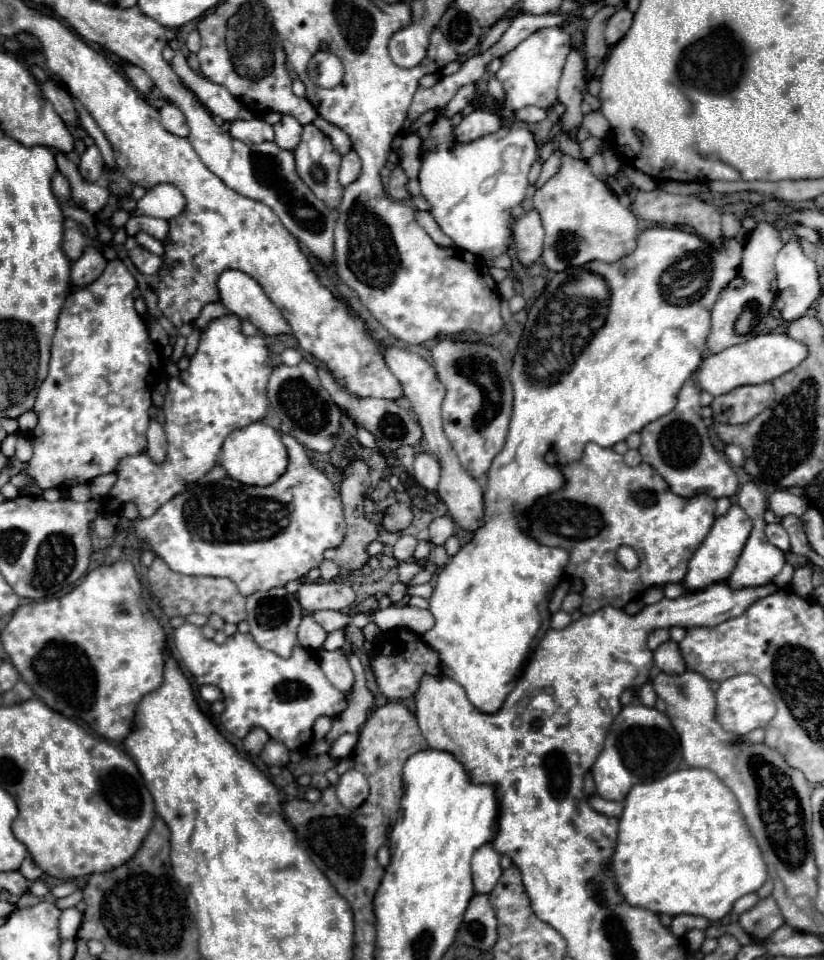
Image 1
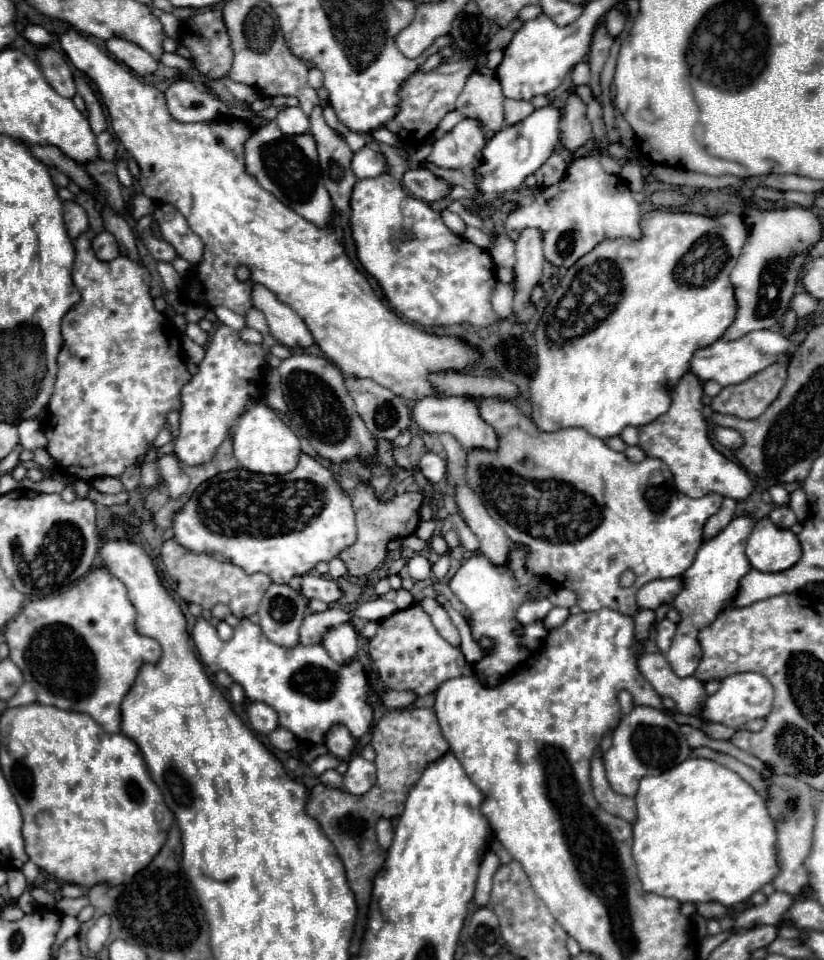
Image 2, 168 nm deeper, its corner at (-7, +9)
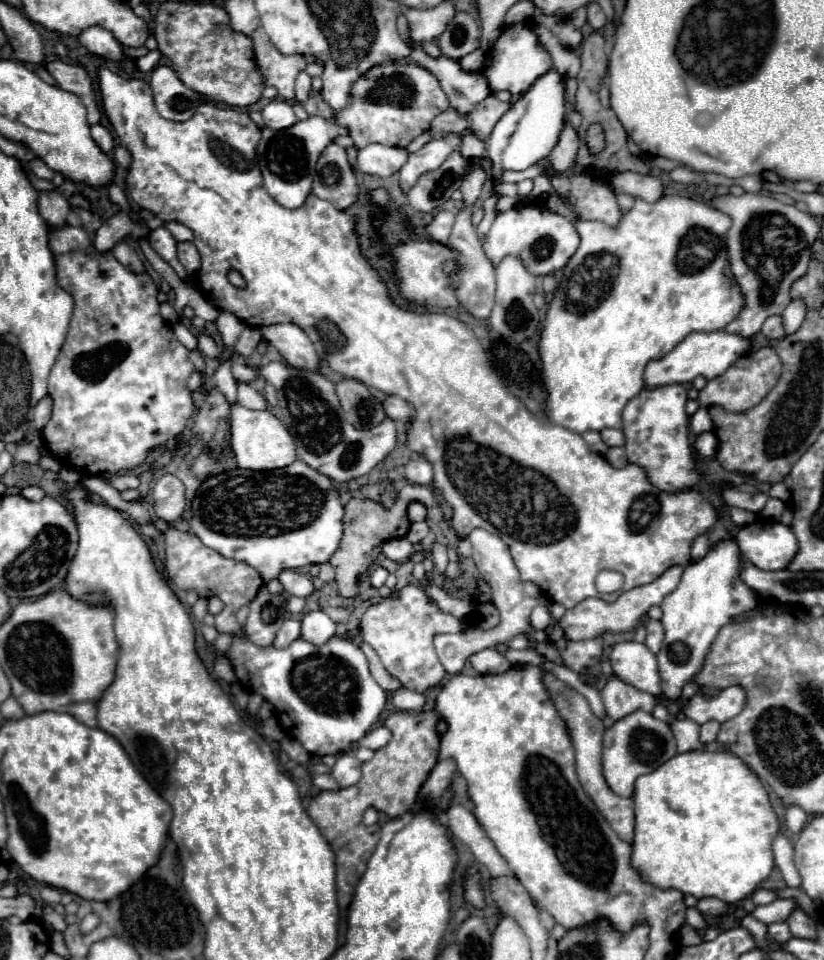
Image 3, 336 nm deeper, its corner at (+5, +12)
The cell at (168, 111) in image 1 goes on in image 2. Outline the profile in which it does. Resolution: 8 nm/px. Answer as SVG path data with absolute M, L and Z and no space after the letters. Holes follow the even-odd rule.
M190 80L172 82L166 102L178 122L212 122L222 114L222 102L214 94L198 90Z

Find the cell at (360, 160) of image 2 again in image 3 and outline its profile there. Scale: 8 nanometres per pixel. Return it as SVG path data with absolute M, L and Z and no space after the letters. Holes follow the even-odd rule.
M368 145L358 151L358 171L378 177L390 177L408 161L408 151L400 147Z

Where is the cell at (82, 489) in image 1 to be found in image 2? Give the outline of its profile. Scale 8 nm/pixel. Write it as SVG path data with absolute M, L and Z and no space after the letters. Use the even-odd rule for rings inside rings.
M108 476L90 480L90 488L96 490L96 492L102 492L102 494L116 494L116 492L124 490L124 486L118 478L108 478Z

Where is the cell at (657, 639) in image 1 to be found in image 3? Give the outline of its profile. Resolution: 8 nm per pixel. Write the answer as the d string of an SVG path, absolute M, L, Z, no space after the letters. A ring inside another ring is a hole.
M648 619L646 621L646 631L648 631L648 635L646 635L644 645L656 655L660 651L660 647L662 647L662 639L664 639L662 623L660 621L654 621L654 619Z

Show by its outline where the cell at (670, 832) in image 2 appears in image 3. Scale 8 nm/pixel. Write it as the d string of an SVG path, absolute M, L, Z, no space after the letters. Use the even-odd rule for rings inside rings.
M688 751L674 755L654 773L638 777L634 803L636 835L632 843L632 865L644 881L656 887L678 889L696 899L718 897L726 903L736 903L746 899L774 869L772 841L782 823L760 779L730 751Z

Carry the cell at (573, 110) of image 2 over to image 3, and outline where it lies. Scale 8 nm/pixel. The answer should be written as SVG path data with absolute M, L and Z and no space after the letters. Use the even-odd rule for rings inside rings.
M566 123L562 135L560 135L560 141L558 145L554 147L554 151L550 153L550 163L552 163L552 169L556 173L566 173L574 167L574 161L576 161L576 153L578 153L578 135L576 131Z

